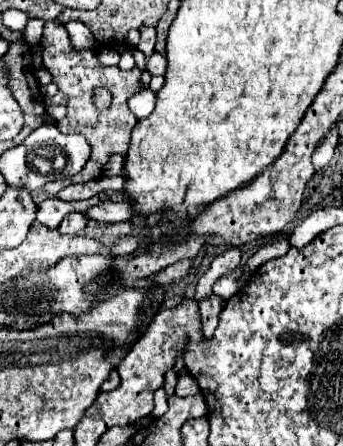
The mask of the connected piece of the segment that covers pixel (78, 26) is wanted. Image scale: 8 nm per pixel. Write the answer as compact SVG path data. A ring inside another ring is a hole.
M68 21L64 27L68 29L70 39L72 39L72 43L74 43L76 49L84 49L84 47L92 49L96 45L94 35L90 33L90 29L82 21Z

